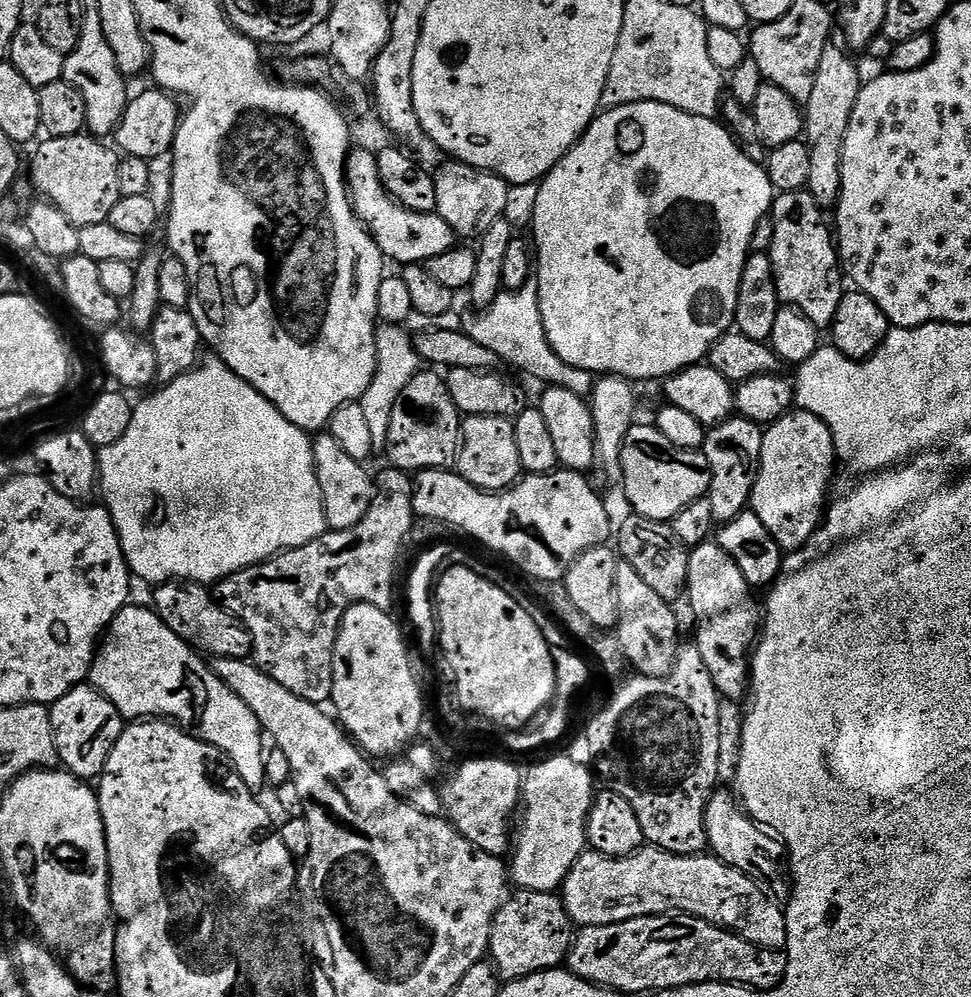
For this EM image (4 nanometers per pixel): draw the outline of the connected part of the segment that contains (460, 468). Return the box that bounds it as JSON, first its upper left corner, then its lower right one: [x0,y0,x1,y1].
[454,416,524,492]

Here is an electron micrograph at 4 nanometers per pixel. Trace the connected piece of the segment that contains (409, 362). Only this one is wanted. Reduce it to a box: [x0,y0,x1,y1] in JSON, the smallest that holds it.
[358,323,422,450]

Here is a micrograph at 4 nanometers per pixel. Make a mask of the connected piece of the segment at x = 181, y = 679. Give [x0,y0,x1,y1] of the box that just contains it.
[90,602,266,793]

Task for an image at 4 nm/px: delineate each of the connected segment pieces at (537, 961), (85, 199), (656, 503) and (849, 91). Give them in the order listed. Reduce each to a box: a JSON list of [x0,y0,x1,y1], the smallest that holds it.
[[488,890,573,981],[32,134,121,229],[620,426,710,522],[803,42,862,210]]

